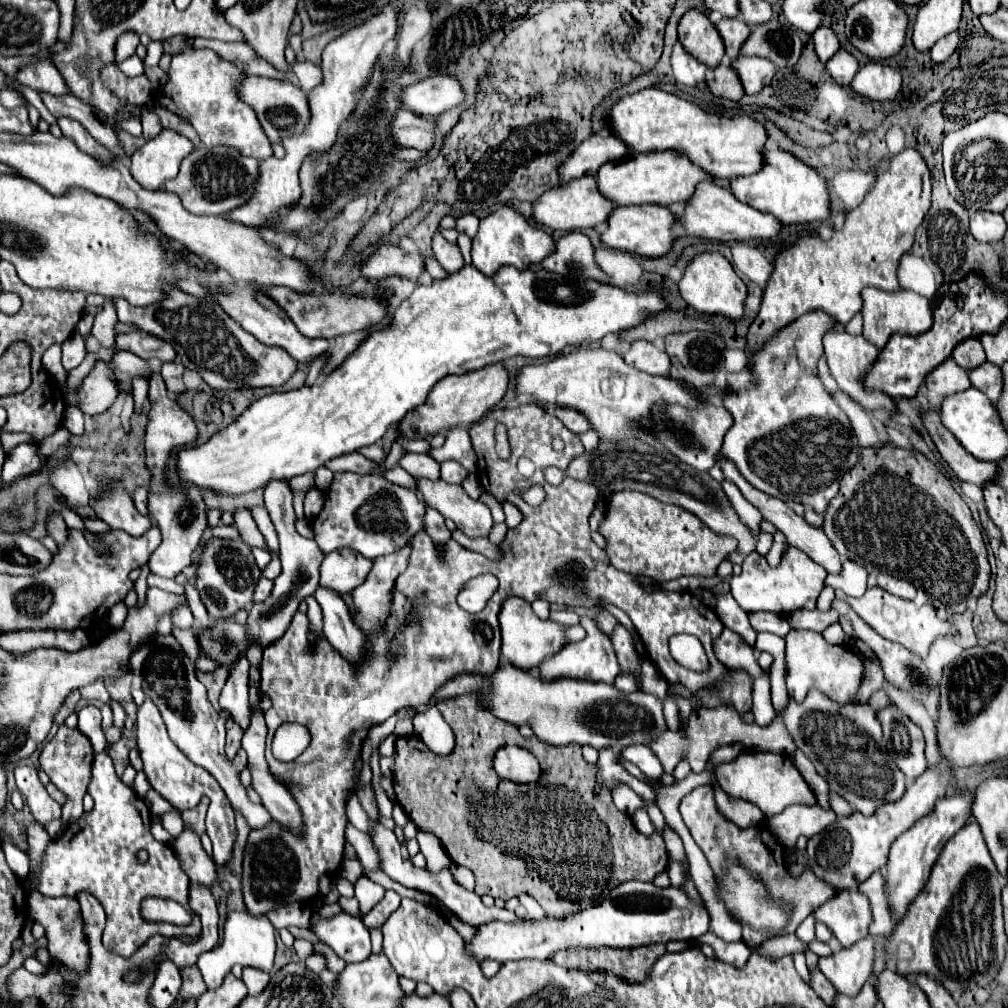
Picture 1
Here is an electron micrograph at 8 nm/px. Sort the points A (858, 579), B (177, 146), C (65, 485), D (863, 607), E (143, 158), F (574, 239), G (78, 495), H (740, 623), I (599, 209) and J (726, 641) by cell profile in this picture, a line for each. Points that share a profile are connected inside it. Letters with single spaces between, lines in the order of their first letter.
A
B E
C G
D
F
H
I
J

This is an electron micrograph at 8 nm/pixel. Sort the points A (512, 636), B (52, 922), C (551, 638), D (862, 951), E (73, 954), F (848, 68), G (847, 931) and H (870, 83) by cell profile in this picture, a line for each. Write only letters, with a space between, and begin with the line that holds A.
A C
B E
D
F
G
H

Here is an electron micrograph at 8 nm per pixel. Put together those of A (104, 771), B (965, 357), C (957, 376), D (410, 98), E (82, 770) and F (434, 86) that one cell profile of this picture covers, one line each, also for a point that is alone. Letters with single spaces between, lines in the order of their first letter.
A
B
C
D F
E

